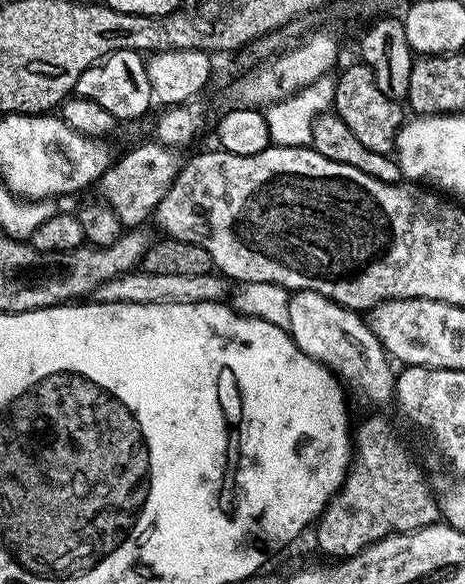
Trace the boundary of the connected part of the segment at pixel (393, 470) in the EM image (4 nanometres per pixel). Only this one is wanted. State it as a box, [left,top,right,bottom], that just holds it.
[313,419,441,561]

